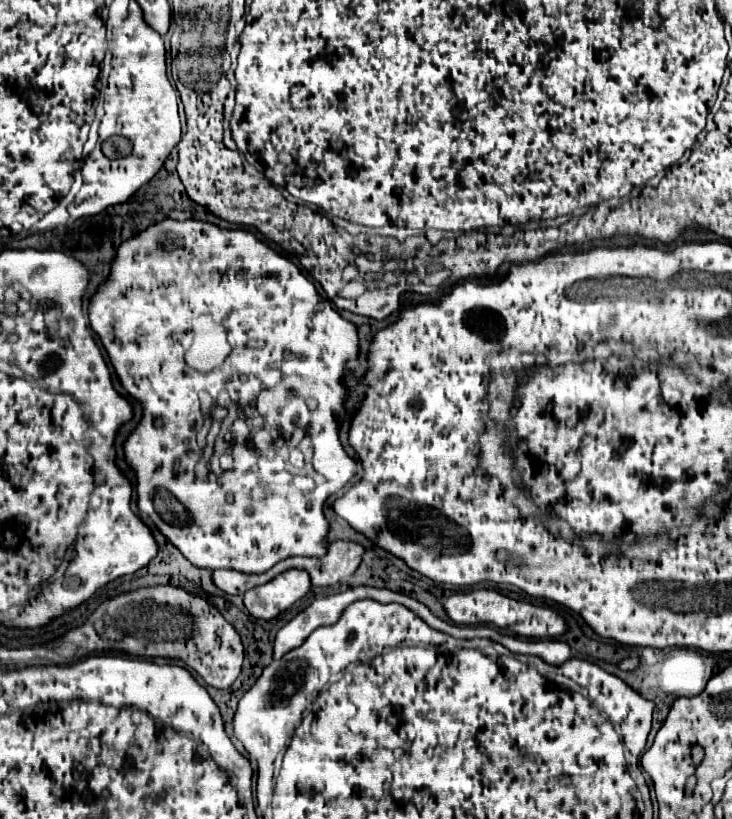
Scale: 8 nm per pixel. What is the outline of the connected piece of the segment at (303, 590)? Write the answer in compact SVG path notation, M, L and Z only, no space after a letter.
M287 570L263 586L255 586L245 592L245 608L251 616L261 620L271 620L299 598L303 598L311 588L309 574L305 570Z

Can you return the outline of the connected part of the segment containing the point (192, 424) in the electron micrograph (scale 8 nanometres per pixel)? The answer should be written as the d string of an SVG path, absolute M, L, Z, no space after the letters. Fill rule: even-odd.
M167 218L119 246L111 276L91 298L89 320L123 388L133 398L139 398L143 406L143 418L125 442L125 458L137 476L139 512L143 518L149 518L191 564L209 570L233 568L245 574L261 574L285 558L323 556L327 552L329 524L323 516L323 502L329 494L341 490L355 474L355 460L343 450L337 430L345 414L341 376L345 374L345 366L357 360L357 330L333 310L329 300L317 294L313 282L307 280L289 258L271 250L249 230L225 230L207 222ZM231 278L239 278L239 286L237 282L233 284ZM201 314L231 320L237 360L247 356L251 362L253 358L251 378L253 382L257 380L255 392L247 392L247 396L251 396L245 404L247 410L237 410L237 420L229 428L235 448L231 456L223 460L223 476L211 472L207 480L195 476L195 464L199 462L195 436L205 422L197 396L201 390L201 374L185 364L185 352L191 344L191 320ZM289 390L295 390L295 396L289 396ZM309 398L317 402L313 412L307 408ZM249 418L253 420L253 432L247 444ZM307 424L311 424L309 432L313 432L315 442L313 458L309 460L305 460L299 450ZM259 432L263 432L267 448L259 446L257 438L253 440ZM249 454L265 454L267 466L273 464L271 470L263 470L263 474L257 474L253 480L253 474L247 474ZM257 484L263 490L253 492Z

